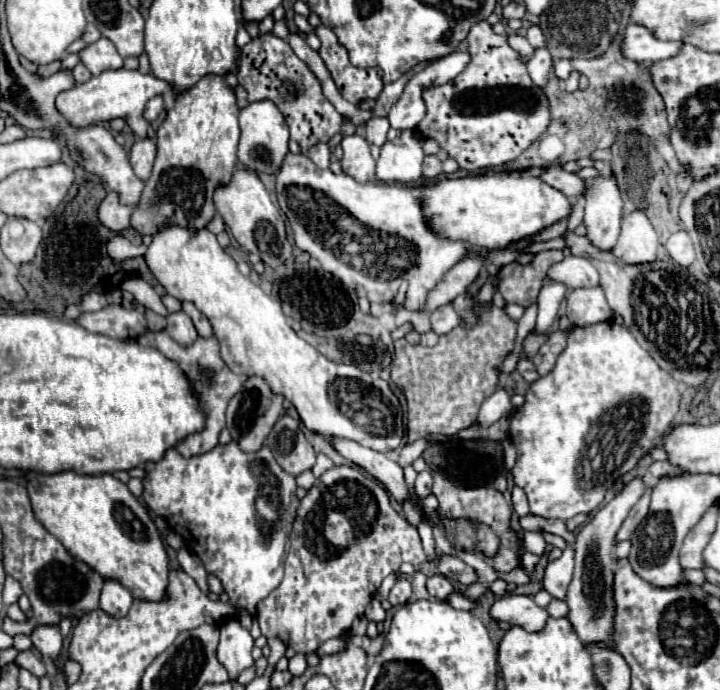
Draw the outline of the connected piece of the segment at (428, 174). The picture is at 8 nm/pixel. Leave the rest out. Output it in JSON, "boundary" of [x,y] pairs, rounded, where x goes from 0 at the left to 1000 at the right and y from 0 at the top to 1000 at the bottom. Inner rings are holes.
{"boundary":[[[590,226],[588,232],[588,258],[604,258],[610,255],[613,246],[613,232],[607,226]]]}

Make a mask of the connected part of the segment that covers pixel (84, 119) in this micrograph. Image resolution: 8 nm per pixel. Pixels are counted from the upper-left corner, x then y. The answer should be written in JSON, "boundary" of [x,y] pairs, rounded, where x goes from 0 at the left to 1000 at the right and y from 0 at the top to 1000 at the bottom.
{"boundary":[[[143,101],[138,110],[129,110],[118,122],[107,122],[104,128],[85,133],[79,139],[79,159],[104,183],[121,183],[121,180],[135,180],[135,177],[151,177],[157,171],[171,171],[182,183],[182,188],[193,200],[204,200],[204,186],[207,177],[199,171],[199,159],[204,145],[210,145],[218,136],[232,136],[240,133],[240,125],[232,116],[215,113],[210,104],[196,107],[193,101]]]}

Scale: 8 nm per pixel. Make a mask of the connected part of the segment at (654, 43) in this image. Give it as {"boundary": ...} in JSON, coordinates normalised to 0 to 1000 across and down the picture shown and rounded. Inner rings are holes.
{"boundary":[[[874,35],[860,64],[860,75],[871,87],[890,90],[890,93],[907,93],[913,87],[932,84],[943,75],[943,70],[946,61],[918,61],[907,55],[907,49],[888,35]]]}

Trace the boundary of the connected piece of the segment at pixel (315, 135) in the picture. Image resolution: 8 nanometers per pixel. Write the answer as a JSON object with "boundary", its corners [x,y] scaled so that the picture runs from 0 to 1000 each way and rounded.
{"boundary":[[[365,49],[335,70],[329,90],[329,113],[340,125],[346,145],[379,145],[399,174],[404,200],[426,220],[440,206],[454,206],[468,191],[468,162],[446,133],[446,122],[401,64],[379,49]]]}

